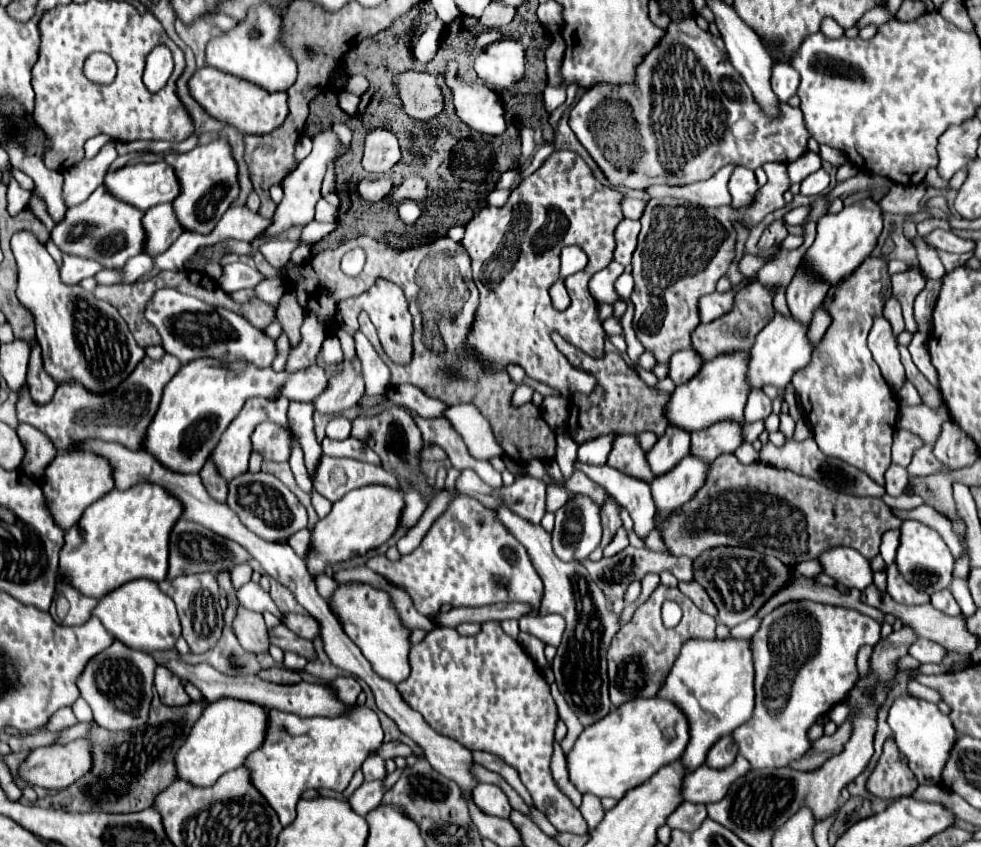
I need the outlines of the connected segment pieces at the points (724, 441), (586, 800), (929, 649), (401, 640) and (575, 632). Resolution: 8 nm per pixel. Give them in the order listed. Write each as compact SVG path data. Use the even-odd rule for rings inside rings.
M716 422L710 428L692 432L690 436L690 454L704 462L716 460L720 454L734 452L742 444L740 426L732 426L732 422Z
M584 794L582 804L579 808L582 816L586 820L589 828L593 830L597 824L603 819L603 811L600 799L592 794Z
M920 638L918 642L912 644L910 656L914 656L916 660L920 660L922 664L924 664L924 662L934 662L934 664L938 664L938 662L942 662L942 660L948 656L948 650L944 650L944 646L936 644L936 642L932 642L932 640Z
M340 584L334 592L330 606L340 614L342 628L350 636L350 640L362 650L364 658L372 664L374 672L380 678L390 680L392 684L400 684L408 678L408 650L410 650L410 630L400 626L396 610L392 610L390 598L386 592L376 590L368 584Z
M506 506L494 508L500 522L504 522L506 530L526 548L528 558L536 572L544 582L544 602L540 604L538 614L546 616L550 612L558 612L566 618L566 632L562 644L552 660L552 670L556 676L558 690L566 698L568 706L576 712L582 726L590 726L604 718L610 710L608 700L608 676L606 676L606 650L610 646L612 636L620 628L618 618L624 608L624 602L618 600L618 612L610 612L606 604L606 594L598 588L598 584L588 576L579 561L563 562L553 551L552 537L544 528L534 525L512 512Z

